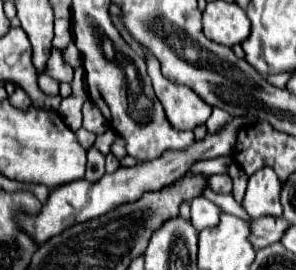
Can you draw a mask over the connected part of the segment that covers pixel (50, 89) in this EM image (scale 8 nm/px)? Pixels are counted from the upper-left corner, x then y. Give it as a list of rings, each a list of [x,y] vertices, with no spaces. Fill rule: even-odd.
[[[40,73],[40,77],[38,77],[38,87],[40,87],[42,93],[46,93],[46,95],[58,95],[58,83],[52,81],[50,77],[44,77],[42,73]]]

